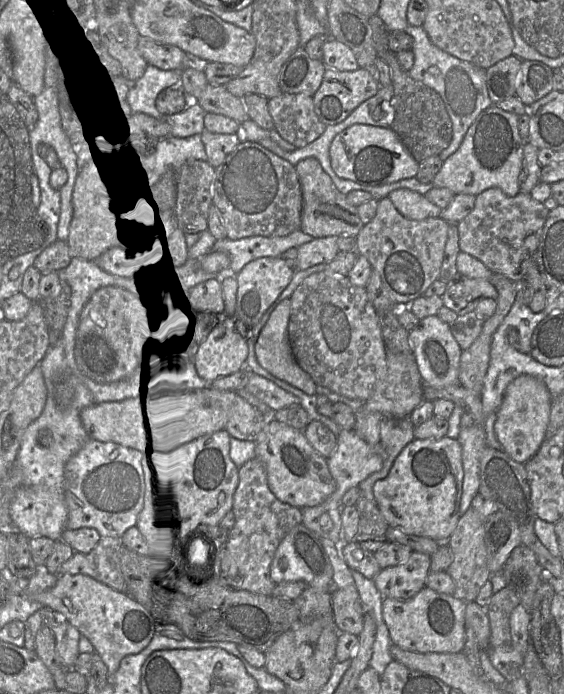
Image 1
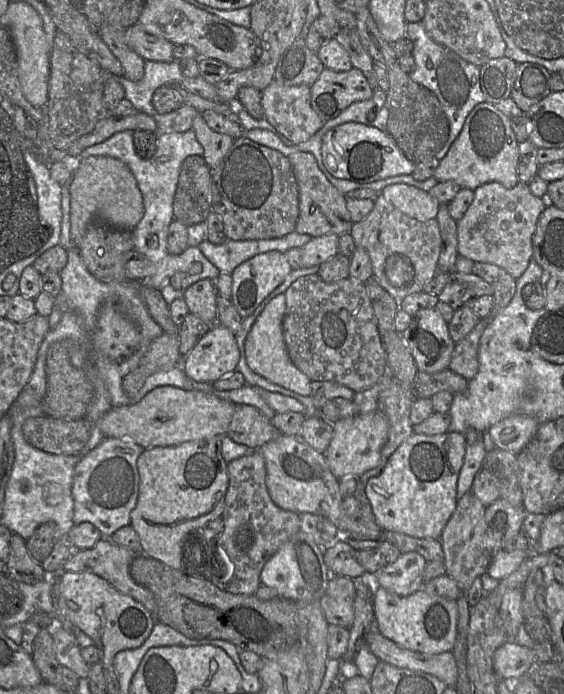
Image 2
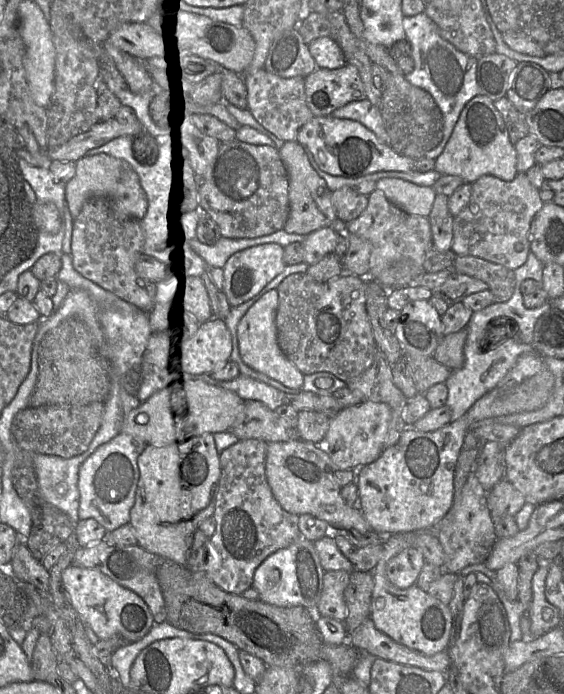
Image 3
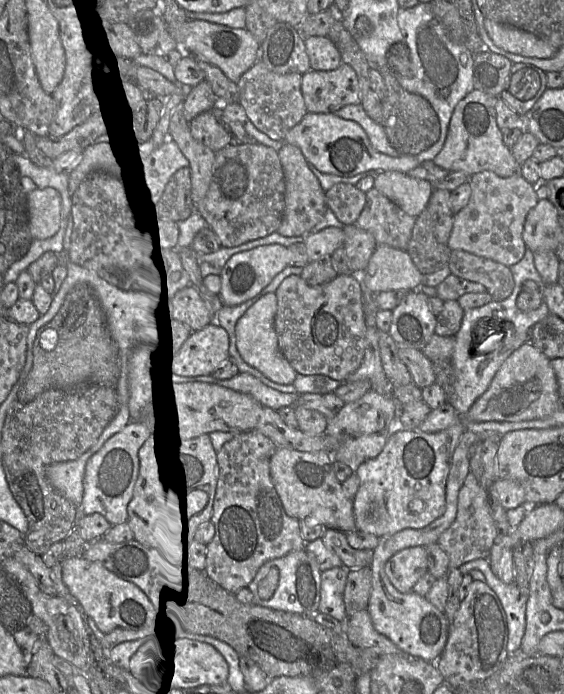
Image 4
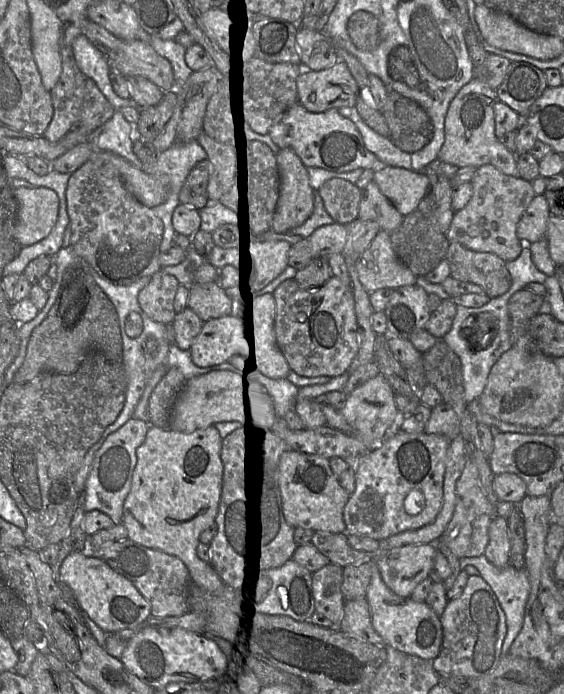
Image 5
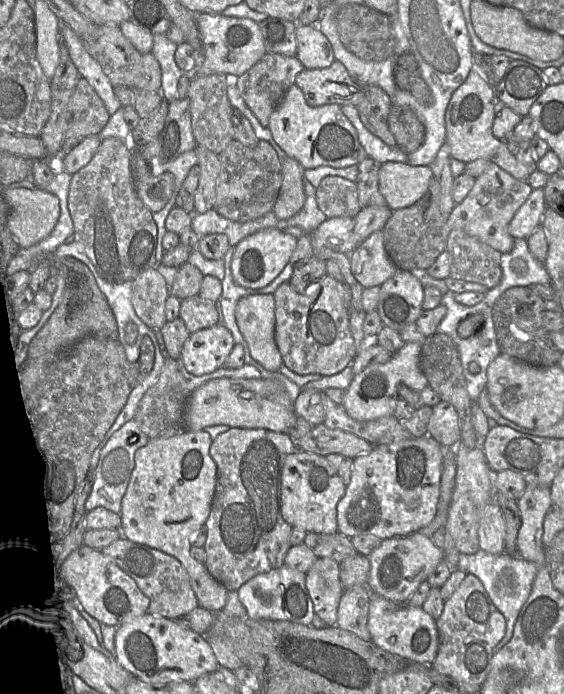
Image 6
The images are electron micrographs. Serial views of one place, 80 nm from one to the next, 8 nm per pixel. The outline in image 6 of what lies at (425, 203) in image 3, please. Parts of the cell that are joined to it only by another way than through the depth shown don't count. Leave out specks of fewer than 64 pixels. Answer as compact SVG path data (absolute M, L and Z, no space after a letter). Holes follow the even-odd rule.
M386 162L379 167L379 191L394 211L411 206L423 197L433 177L430 166Z

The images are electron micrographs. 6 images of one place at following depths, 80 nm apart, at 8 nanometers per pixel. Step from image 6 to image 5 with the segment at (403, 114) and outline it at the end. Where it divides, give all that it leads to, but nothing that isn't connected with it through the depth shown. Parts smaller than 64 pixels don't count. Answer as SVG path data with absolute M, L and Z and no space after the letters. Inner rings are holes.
M388 88L382 113L389 127L389 138L402 151L412 154L432 140L433 124L426 111L392 88Z

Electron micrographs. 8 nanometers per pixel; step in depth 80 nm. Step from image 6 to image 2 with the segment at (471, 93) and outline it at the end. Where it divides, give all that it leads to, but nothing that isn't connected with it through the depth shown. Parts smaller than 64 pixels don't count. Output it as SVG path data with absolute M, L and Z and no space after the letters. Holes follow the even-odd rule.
M487 101L477 104L467 116L465 123L458 137L455 139L447 154L439 161L434 172L437 181L453 181L460 188L475 190L482 184L488 182L499 182L510 189L518 182L518 159L519 143L511 127L511 119L499 111L492 103Z

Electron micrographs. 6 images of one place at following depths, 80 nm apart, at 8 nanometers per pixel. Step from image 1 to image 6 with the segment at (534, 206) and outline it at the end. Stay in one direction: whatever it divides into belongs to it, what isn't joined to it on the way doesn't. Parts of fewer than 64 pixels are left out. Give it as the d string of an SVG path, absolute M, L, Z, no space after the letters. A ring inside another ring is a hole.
M490 163L484 173L476 178L474 187L466 198L455 204L448 218L449 229L462 229L500 253L509 253L515 240L508 231L509 223L532 190L527 181L518 180L496 164Z

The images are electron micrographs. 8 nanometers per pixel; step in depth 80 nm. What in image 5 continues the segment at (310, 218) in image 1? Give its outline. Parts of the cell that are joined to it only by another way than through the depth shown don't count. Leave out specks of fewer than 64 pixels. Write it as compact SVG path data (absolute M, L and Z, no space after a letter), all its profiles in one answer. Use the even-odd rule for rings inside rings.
M281 148L277 153L277 165L280 174L280 193L271 229L277 233L290 233L313 213L314 189L310 184L307 167L293 149Z

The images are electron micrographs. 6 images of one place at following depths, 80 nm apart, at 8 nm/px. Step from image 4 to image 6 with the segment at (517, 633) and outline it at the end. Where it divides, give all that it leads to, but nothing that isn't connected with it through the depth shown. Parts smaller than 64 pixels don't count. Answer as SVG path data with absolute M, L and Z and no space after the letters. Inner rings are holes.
M481 549L474 554L460 553L458 567L459 570L467 574L473 574L480 579L492 602L505 618L505 634L494 648L494 651L497 652L513 636L515 622L521 608L531 593L538 568L534 563L524 560L518 555L509 555L507 553L494 555Z

